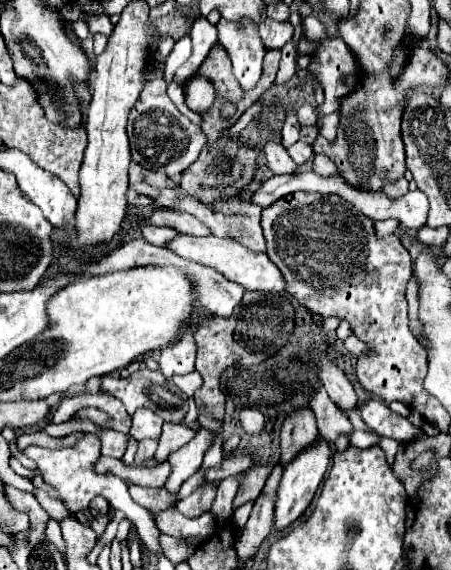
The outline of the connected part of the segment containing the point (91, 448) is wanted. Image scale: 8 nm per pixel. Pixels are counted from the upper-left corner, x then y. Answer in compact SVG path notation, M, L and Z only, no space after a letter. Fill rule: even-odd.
M85 432L85 434L77 440L75 446L61 448L61 450L49 450L49 448L41 448L41 446L27 446L23 454L25 454L27 458L31 458L31 460L39 466L39 470L41 470L41 474L43 474L43 480L57 488L57 492L59 492L61 498L63 498L63 504L65 504L71 512L79 512L81 508L87 508L89 502L91 502L95 496L103 496L103 498L109 502L111 508L121 510L121 512L131 520L131 524L137 526L137 532L139 532L141 540L143 540L151 550L157 550L157 548L159 548L159 542L157 542L159 530L155 530L155 526L153 526L155 522L153 522L151 512L133 502L133 498L131 498L129 492L127 492L127 484L125 484L121 478L117 478L117 476L113 476L113 474L97 474L97 472L95 472L95 464L97 464L99 456L101 456L99 450L101 450L99 438L97 438L95 434L91 434L91 432Z

